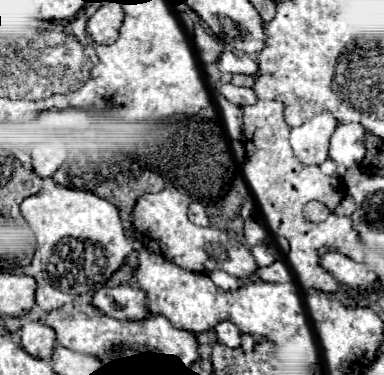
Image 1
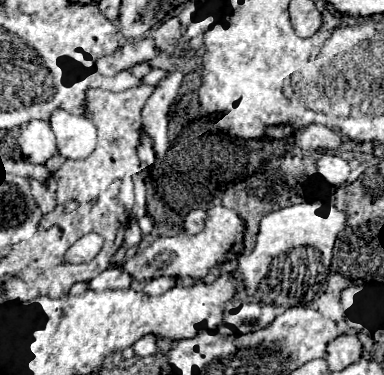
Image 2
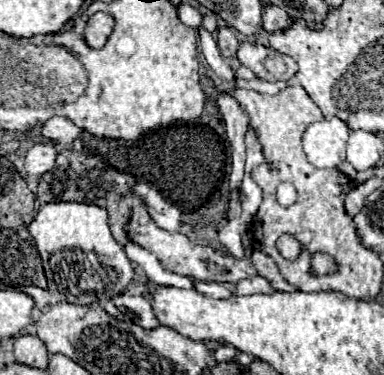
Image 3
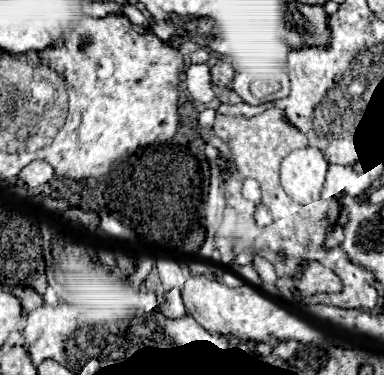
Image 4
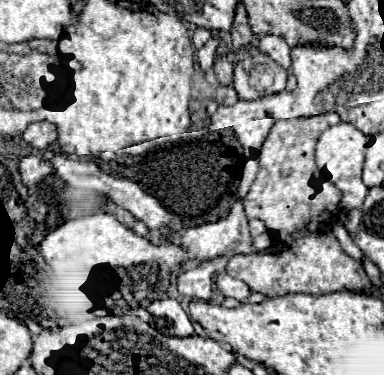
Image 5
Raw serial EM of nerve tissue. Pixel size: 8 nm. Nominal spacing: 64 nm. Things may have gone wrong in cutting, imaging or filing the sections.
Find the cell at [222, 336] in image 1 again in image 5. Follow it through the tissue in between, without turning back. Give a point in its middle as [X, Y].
[239, 374]

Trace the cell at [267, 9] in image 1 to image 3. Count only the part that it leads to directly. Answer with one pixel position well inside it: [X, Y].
[274, 20]

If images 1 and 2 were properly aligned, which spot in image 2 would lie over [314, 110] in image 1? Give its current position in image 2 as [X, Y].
[69, 102]

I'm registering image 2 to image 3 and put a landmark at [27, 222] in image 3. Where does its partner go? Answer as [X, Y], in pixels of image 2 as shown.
[342, 222]

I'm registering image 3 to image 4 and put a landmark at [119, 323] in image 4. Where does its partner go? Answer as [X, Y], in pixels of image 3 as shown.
[121, 324]

